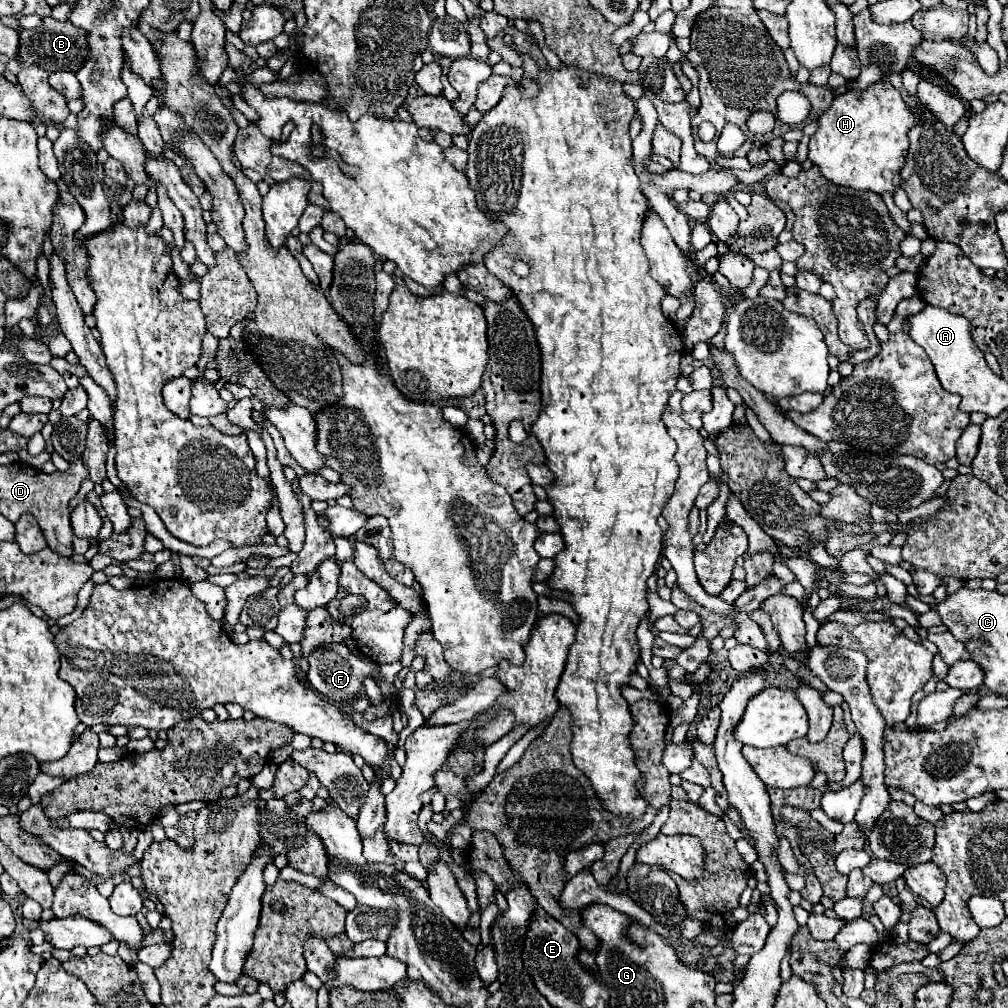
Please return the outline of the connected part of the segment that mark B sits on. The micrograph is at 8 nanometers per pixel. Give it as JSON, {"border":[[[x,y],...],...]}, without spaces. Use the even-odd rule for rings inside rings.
{"border":[[[45,16],[39,28],[19,32],[17,56],[21,58],[23,66],[39,64],[39,68],[45,68],[47,72],[57,72],[57,70],[77,72],[83,66],[83,62],[87,60],[89,50],[87,50],[87,42],[85,42],[85,32],[81,28],[75,28],[73,24],[69,24],[69,20],[59,22],[59,20]]]}

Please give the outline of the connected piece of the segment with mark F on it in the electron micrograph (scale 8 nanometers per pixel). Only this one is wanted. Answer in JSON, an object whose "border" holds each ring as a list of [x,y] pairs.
{"border":[[[331,644],[331,646],[317,648],[311,654],[307,682],[319,696],[323,696],[331,702],[349,702],[355,696],[359,696],[359,692],[363,692],[363,680],[373,674],[377,674],[377,664],[373,660],[369,660],[367,656],[361,656],[361,654],[359,656],[349,654],[349,650],[343,644]]]}

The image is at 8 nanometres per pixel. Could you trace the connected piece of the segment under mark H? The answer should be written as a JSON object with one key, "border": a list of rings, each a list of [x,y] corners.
{"border":[[[875,82],[865,90],[847,90],[841,96],[835,96],[831,108],[819,116],[819,128],[811,136],[809,142],[809,160],[819,166],[821,174],[831,180],[833,184],[863,190],[863,192],[895,192],[897,186],[903,184],[901,180],[901,168],[907,158],[907,146],[909,138],[907,132],[915,126],[915,116],[909,110],[909,106],[903,102],[901,94],[893,84],[887,82]]]}

